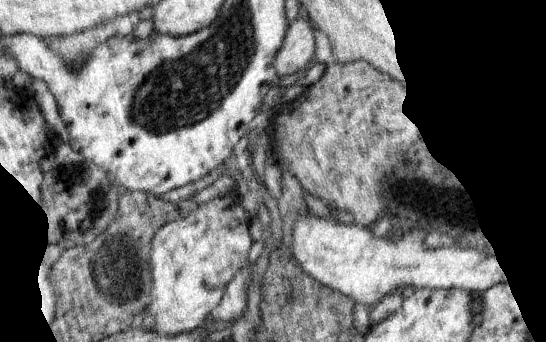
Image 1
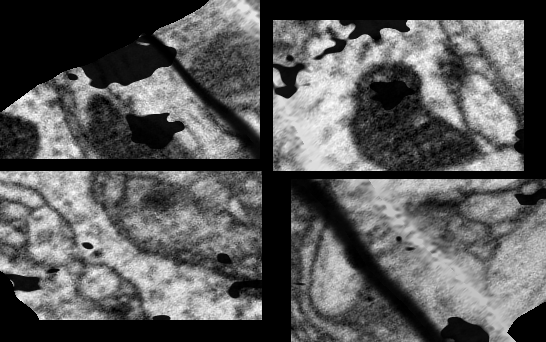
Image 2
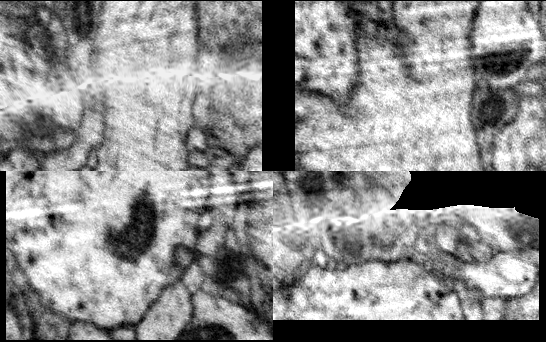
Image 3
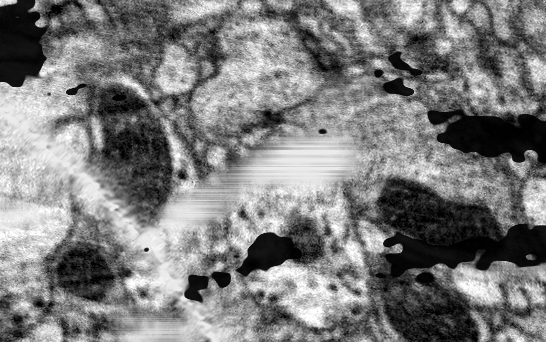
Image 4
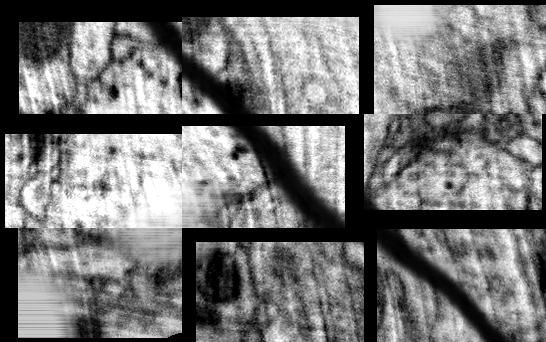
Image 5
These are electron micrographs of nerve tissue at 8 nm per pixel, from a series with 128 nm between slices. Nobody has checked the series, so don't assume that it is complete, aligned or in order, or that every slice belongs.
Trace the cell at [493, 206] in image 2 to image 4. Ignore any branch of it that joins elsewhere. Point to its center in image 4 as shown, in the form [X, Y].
[176, 76]

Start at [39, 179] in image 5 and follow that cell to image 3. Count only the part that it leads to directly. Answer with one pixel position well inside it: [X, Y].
[220, 205]

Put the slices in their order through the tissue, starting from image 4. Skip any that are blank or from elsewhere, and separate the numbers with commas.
4, 1, 2, 3, 5

